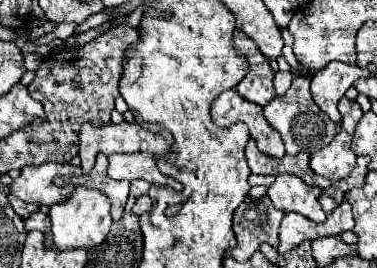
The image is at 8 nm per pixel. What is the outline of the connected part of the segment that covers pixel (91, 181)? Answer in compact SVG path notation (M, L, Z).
M80 175L80 177L72 177L72 183L84 185L84 187L94 187L94 189L100 189L102 193L106 193L112 201L112 219L114 221L120 219L126 199L128 199L130 181L114 181L108 175Z

